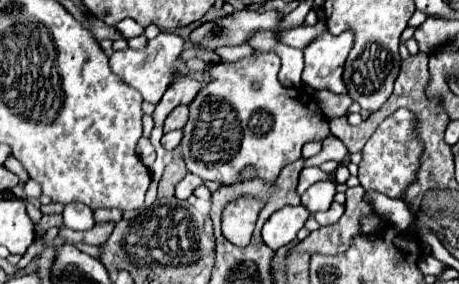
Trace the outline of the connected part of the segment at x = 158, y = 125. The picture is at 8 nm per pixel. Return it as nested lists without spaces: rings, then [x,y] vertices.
[[[177,73],[177,77],[173,77],[175,81],[167,87],[163,99],[157,103],[157,107],[153,112],[154,127],[149,135],[149,141],[157,152],[156,160],[154,164],[149,168],[152,180],[160,181],[165,164],[163,158],[166,154],[166,149],[161,145],[161,138],[163,136],[163,121],[165,117],[177,107],[177,105],[189,105],[189,101],[193,101],[193,97],[197,95],[197,89],[201,89],[201,83],[195,81],[193,77],[189,75],[183,75],[183,73]]]

